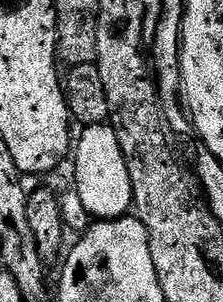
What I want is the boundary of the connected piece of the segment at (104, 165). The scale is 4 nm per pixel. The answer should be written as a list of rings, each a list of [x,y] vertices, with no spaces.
[[[103,124],[100,126],[88,126],[81,131],[82,135],[77,135],[76,145],[72,150],[72,162],[74,158],[74,186],[78,189],[78,202],[91,214],[91,219],[94,220],[105,220],[108,218],[124,218],[131,213],[132,207],[134,205],[134,193],[132,192],[132,180],[128,176],[128,164],[124,160],[124,152],[120,152],[120,140],[116,140],[116,132],[108,124]]]

